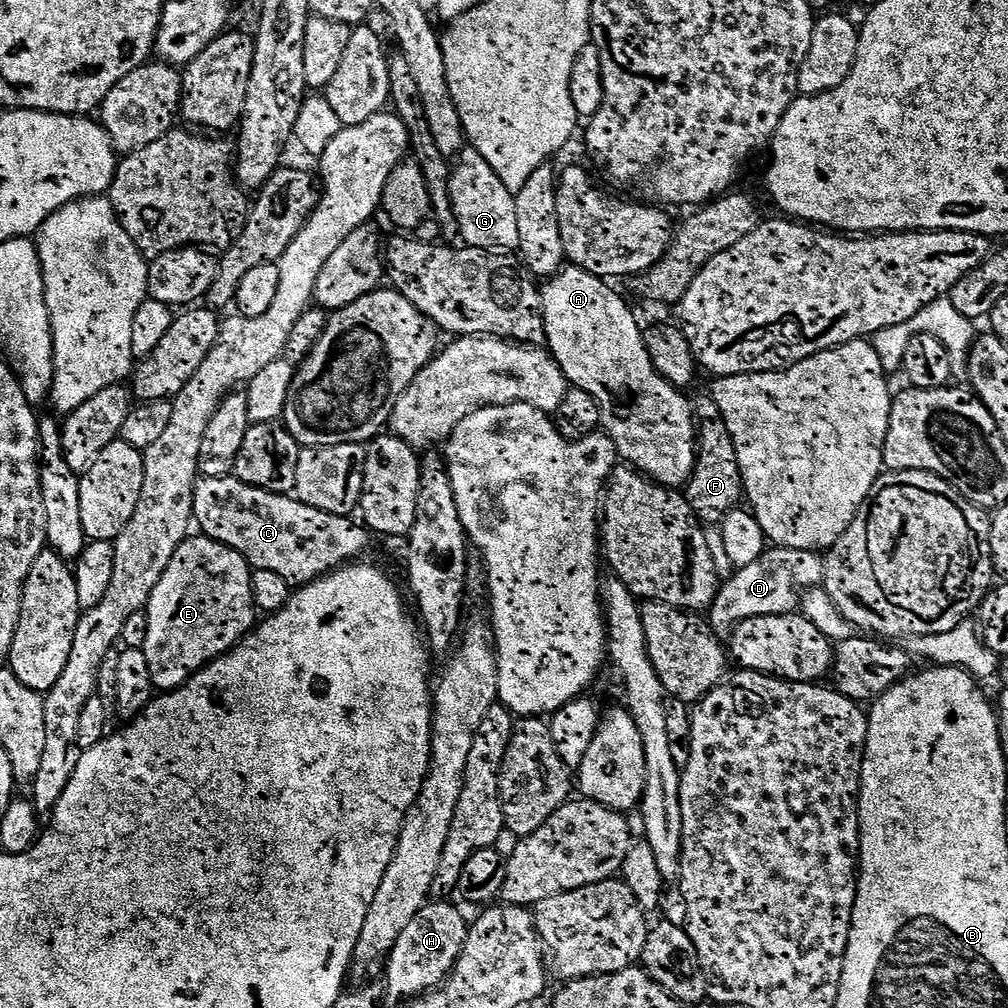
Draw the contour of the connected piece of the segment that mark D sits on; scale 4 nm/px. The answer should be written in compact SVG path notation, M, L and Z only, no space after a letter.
M772 546L765 549L757 561L750 562L749 566L737 568L731 574L732 576L725 583L723 581L717 587L716 596L708 607L709 623L718 630L729 629L750 617L791 615L801 605L801 595L821 583L823 564L822 558L816 552Z

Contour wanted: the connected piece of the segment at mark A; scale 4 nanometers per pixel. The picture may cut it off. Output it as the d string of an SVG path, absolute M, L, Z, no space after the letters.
M565 266L547 281L548 285L543 285L542 299L540 301L540 311L544 321L544 339L546 341L547 351L550 353L556 365L562 370L562 374L568 379L569 385L574 388L586 390L586 394L590 394L590 398L594 398L596 405L600 407L600 423L599 427L604 428L603 435L612 439L611 447L614 449L615 455L620 456L625 465L629 468L635 468L637 472L653 479L658 484L665 486L680 486L688 479L690 465L696 461L696 452L694 449L694 439L697 437L697 429L692 429L692 416L694 420L694 408L688 405L688 400L684 397L685 393L673 385L670 381L664 380L662 374L655 369L651 362L650 354L643 344L642 324L636 321L636 316L632 313L632 308L611 288L607 279L590 274L586 270L575 266Z

